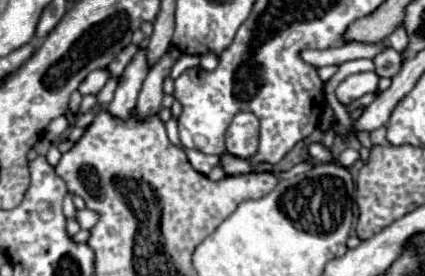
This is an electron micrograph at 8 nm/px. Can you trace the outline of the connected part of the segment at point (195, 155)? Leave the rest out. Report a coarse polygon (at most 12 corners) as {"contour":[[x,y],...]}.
{"contour":[[185,150],[191,166],[205,174],[221,166],[219,156]]}

